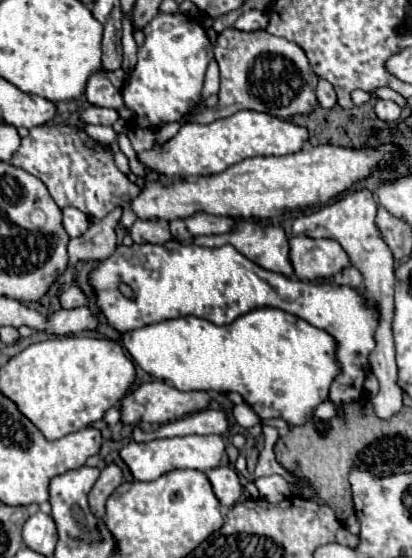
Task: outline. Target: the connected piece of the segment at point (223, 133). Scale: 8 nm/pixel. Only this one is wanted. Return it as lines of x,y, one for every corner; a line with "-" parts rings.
237,111
235,115
219,119
209,125
187,123
169,143
165,143
163,147
153,147
149,151
137,153
137,159
153,171
165,171
165,175
181,175
181,177
217,175
247,157
289,155
301,151
307,139
309,131
291,121
259,111

